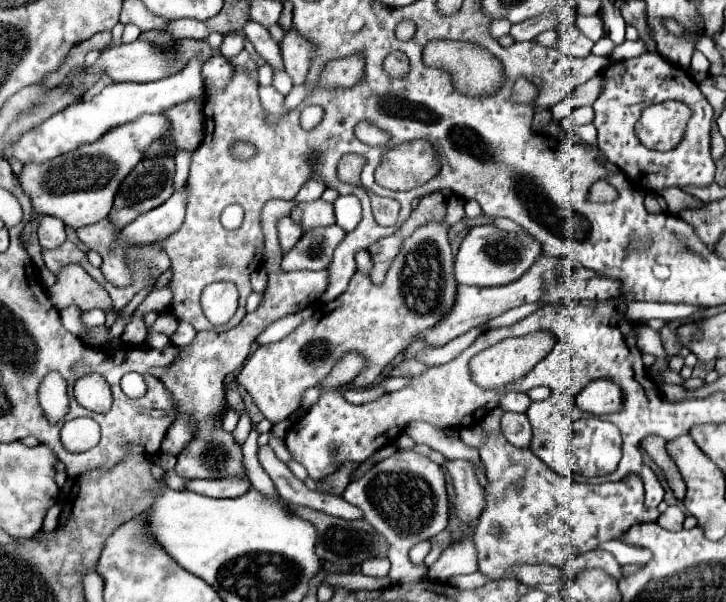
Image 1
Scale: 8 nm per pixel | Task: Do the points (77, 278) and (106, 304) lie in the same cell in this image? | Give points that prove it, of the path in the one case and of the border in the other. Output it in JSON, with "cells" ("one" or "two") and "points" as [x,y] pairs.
{"cells":"one","points":[[93,289]]}

